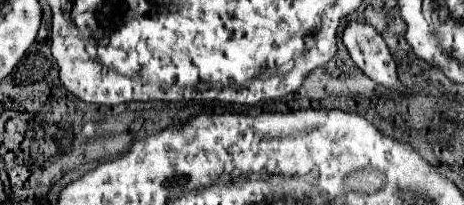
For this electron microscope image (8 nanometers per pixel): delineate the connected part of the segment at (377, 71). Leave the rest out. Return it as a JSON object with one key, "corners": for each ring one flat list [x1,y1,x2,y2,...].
{"corners":[[352,20,348,22,348,26,344,28,342,34,342,42,348,48,352,60,356,62,356,66,370,76,372,80,376,80,378,84,390,88,390,90,398,90,398,92,408,92,396,74,396,62,384,42,384,38,366,22,358,22]]}

